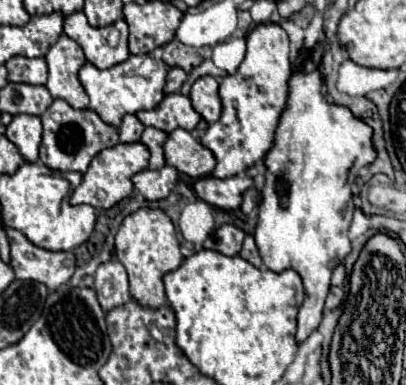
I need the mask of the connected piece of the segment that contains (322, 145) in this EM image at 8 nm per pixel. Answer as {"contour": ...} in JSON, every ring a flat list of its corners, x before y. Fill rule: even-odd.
{"contour":[[319,68,311,74,297,70,289,80,287,108,279,120,275,142,265,156,265,164,267,164,265,188,263,188,261,204,259,204,257,228,253,234,255,244,261,252,263,264,269,270,283,272,287,268,293,268,303,278,305,300,299,306,299,316,297,316,299,326,297,326,297,336,295,336,299,344,305,342,309,334,317,330,317,326,321,324,323,306,329,294,333,268,339,266,343,258,351,252,351,242,347,238,347,232,349,232,355,206,353,206,353,194,349,188,349,172,353,172,355,160,375,160,377,156,371,144,373,130,365,122,359,122,359,118,355,118,351,110,347,110,345,106,327,102,325,96,321,94,321,84,323,80,321,80]]}

